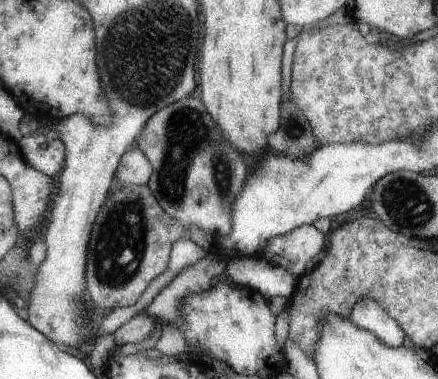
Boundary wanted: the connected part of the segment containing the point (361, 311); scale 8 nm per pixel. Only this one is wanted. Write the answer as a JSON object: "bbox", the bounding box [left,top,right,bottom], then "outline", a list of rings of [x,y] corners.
{"bbox":[348,298,405,347],"outline":[[[361,298],[361,301],[357,301],[352,306],[348,318],[356,326],[375,334],[385,346],[398,347],[405,340],[404,330],[400,324],[379,302],[373,302],[369,298]]]}

